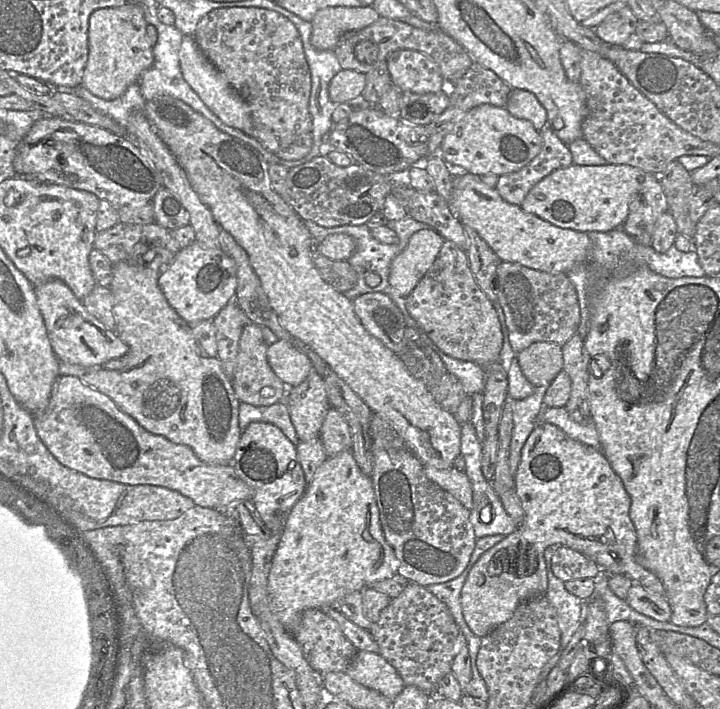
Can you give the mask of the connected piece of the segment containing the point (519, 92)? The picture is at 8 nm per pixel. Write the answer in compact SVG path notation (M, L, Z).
M512 88L506 108L514 117L530 121L538 131L548 125L545 107L528 90Z

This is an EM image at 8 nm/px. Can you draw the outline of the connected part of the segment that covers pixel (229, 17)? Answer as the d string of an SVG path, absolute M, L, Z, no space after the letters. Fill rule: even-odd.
M262 8L215 9L202 17L193 38L204 56L220 71L250 109L253 137L284 160L305 157L313 144L309 113L311 75L300 34L295 25L277 12Z

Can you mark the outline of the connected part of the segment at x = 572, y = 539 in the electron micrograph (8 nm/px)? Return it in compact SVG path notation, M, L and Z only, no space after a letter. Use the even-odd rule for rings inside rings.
M541 422L522 449L515 488L525 511L524 521L512 534L480 556L462 587L463 617L475 635L485 637L508 621L520 603L545 595L548 577L544 551L549 546L565 546L579 551L607 574L624 575L632 580L632 584L640 584L648 592L665 596L660 579L637 561L637 534L630 518L631 497L601 450L569 437L553 424Z

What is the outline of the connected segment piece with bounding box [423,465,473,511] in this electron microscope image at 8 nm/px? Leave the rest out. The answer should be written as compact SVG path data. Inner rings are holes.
M423 465L423 471L431 482L450 493L469 511L472 509L472 487L464 471L455 466L439 469L431 465Z

